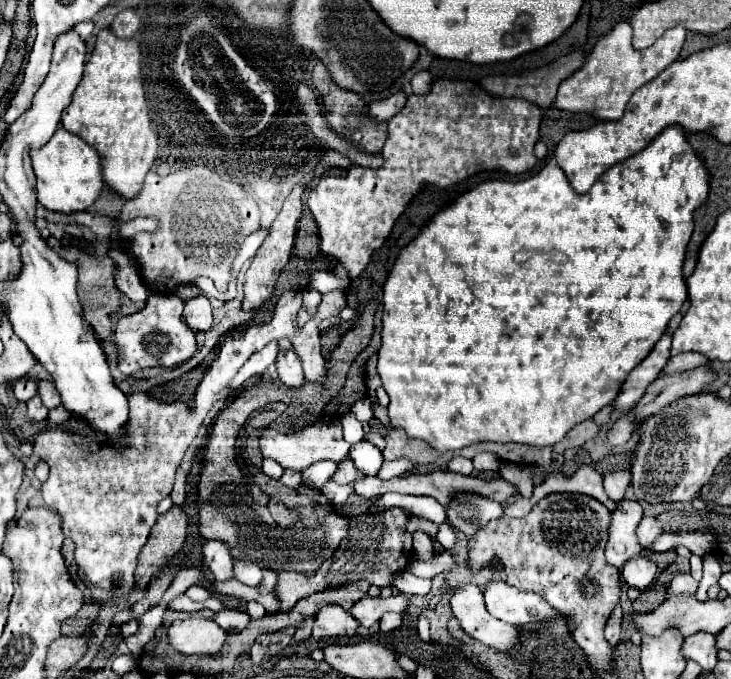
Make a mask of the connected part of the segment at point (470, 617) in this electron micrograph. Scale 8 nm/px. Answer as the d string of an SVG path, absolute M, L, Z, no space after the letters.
M469 583L463 587L463 591L453 593L451 607L461 629L469 637L481 641L495 651L503 651L509 655L517 653L521 631L489 615L483 601L483 591L477 585Z

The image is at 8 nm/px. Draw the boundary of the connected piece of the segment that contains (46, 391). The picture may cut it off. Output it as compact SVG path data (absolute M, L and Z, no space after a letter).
M39 381L37 393L39 393L39 397L47 409L55 409L57 405L61 405L61 397L59 397L59 393L51 381Z

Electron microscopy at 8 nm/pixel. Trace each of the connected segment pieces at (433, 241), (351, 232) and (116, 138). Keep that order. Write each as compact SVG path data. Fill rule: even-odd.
M667 127L661 135L657 135L655 141L651 141L651 145L643 151L643 153L637 153L635 157L629 157L627 161L621 161L617 165L613 165L611 169L607 169L597 181L595 185L585 193L585 195L579 195L571 189L571 185L567 183L567 177L563 175L563 171L557 167L557 165L545 165L537 175L531 175L529 179L523 179L523 181L499 181L499 179L493 179L493 181L485 181L481 185L477 185L475 189L463 193L461 197L457 197L451 205L447 205L443 211L439 211L433 221L419 233L419 237L415 241L411 241L399 255L399 259L395 261L391 273L389 273L389 279L385 281L385 287L383 287L383 343L381 343L381 349L379 349L379 365L377 365L377 371L381 375L381 381L383 381L383 387L389 395L389 419L391 419L391 425L393 427L401 427L407 431L409 437L415 437L415 439L423 439L427 441L431 447L435 447L437 451L455 451L455 449L461 449L461 447L467 447L467 445L473 445L473 443L481 443L481 441L495 441L495 443L527 443L527 445L555 445L559 443L567 433L569 429L573 429L573 425L579 425L587 419L593 419L593 415L609 405L621 383L627 379L627 375L631 373L633 367L637 367L653 349L653 345L659 341L659 337L663 335L663 331L667 329L667 323L669 319L683 307L683 303L687 301L687 285L685 285L685 277L683 277L683 263L685 263L685 249L687 249L687 243L691 239L691 233L693 233L693 213L699 205L705 203L707 199L707 193L709 193L709 177L707 177L707 169L703 169L705 163L699 161L699 157L695 155L695 151L691 149L691 145L687 143L685 139L685 131L681 127ZM525 249L541 249L543 253L541 255L535 255L531 261L527 263L517 263L515 261L515 253L519 251L525 251ZM549 249L557 249L561 253L567 255L567 263L563 265L555 265L549 257L547 257L547 251Z
M439 79L431 85L429 95L411 95L405 107L389 121L387 141L383 145L383 167L365 169L351 167L345 177L325 175L307 195L307 207L315 217L321 237L321 251L333 255L355 279L369 265L371 257L381 251L387 241L395 221L401 217L411 199L423 191L425 185L435 185L439 189L449 189L459 181L479 173L479 171L507 171L511 175L521 175L537 165L533 147L539 139L541 109L525 99L499 99L491 97L481 87L475 89L471 83Z
M103 29L85 75L73 95L71 105L61 115L61 125L87 141L101 157L103 183L121 199L135 199L143 179L157 157L157 135L149 123L149 109L141 81L141 51L137 41L119 39Z

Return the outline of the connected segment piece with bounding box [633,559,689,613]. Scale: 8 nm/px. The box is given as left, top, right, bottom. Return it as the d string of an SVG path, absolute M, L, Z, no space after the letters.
M683 559L683 569L677 569L677 565L673 565L665 573L661 573L657 577L657 581L633 601L633 609L637 609L639 613L647 613L647 611L655 609L657 605L661 605L665 599L665 593L667 593L667 581L671 581L671 577L679 571L689 573L689 561L687 559Z

